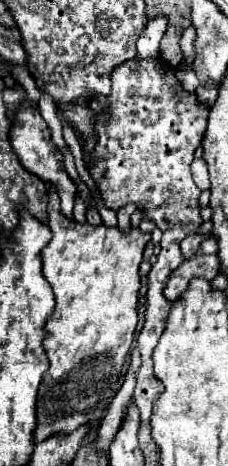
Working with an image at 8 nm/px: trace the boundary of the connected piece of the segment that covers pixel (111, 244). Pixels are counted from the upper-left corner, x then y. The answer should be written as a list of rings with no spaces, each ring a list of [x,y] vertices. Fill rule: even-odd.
[[[50,189],[50,203],[48,203],[48,223],[52,229],[52,241],[42,249],[42,275],[50,283],[56,309],[46,321],[46,339],[44,351],[50,361],[46,375],[42,377],[38,399],[36,399],[36,429],[34,429],[34,443],[46,441],[52,435],[72,433],[82,425],[90,425],[100,421],[110,399],[114,397],[116,383],[120,379],[120,369],[126,361],[126,355],[132,347],[138,315],[138,289],[140,289],[140,275],[138,265],[142,261],[142,253],[146,243],[150,241],[148,233],[140,229],[130,229],[128,235],[120,233],[118,227],[110,229],[106,225],[94,227],[90,223],[76,223],[62,217],[58,209],[58,195],[56,189]]]

